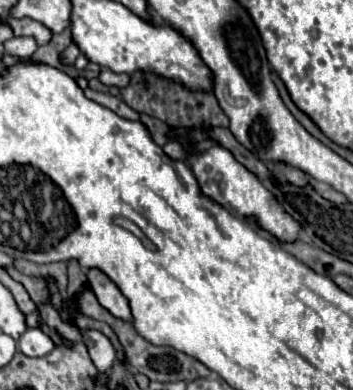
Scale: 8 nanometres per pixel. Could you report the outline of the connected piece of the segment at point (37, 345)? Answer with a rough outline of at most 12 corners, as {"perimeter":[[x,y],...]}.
{"perimeter":[[27,329],[17,347],[27,357],[43,357],[55,345],[41,329]]}

